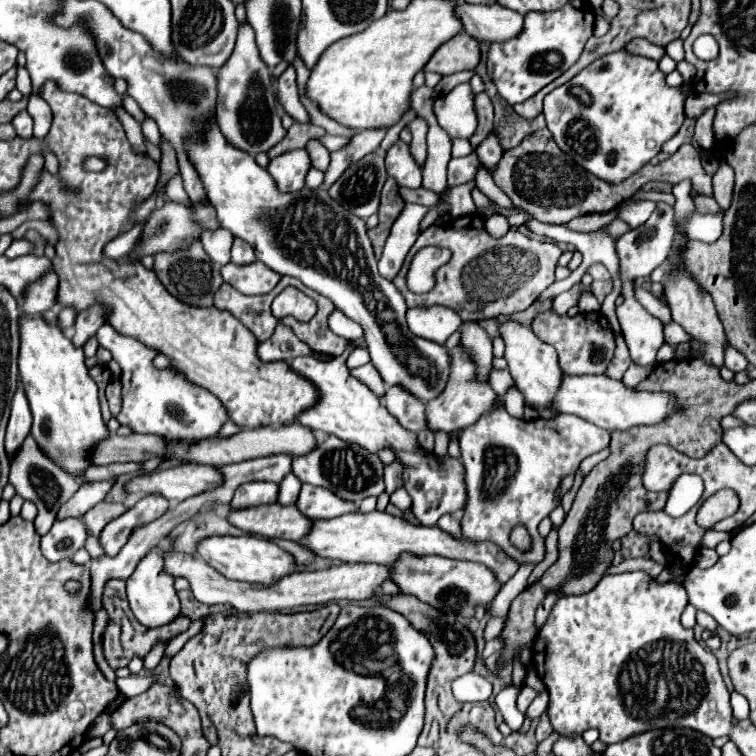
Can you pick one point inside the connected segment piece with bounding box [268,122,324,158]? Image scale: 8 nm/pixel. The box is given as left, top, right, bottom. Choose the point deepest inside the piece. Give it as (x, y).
(299, 134)

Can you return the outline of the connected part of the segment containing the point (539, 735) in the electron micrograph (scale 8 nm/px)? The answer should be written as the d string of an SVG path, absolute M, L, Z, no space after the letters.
M542 714L540 722L538 722L538 728L535 731L535 737L538 743L546 739L550 734L552 734L552 726L548 722L548 714Z

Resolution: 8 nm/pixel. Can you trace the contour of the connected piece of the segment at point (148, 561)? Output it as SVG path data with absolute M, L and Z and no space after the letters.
M166 542L162 546L152 548L148 552L148 556L140 560L134 574L126 582L130 608L136 616L136 620L140 624L144 624L146 628L158 628L158 626L170 624L172 620L176 620L176 616L180 616L180 602L178 602L178 596L174 590L174 578L164 572L164 550L166 550L164 546L166 546Z

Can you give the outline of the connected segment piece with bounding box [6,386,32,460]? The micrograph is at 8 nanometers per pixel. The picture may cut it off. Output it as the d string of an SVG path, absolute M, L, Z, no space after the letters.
M20 386L12 400L12 414L10 414L10 422L8 422L8 430L6 430L8 460L12 460L12 456L16 456L16 448L20 448L20 444L30 434L30 426L32 426L32 412L28 412L28 400Z

